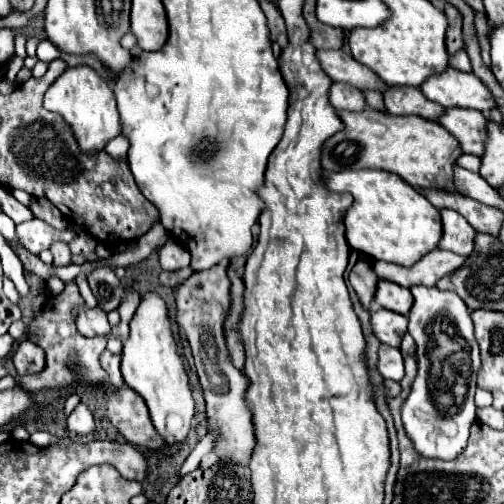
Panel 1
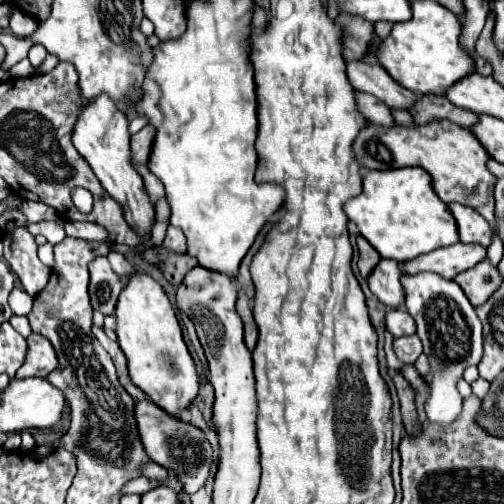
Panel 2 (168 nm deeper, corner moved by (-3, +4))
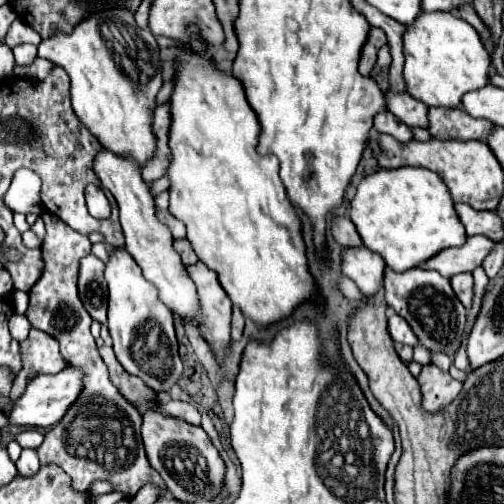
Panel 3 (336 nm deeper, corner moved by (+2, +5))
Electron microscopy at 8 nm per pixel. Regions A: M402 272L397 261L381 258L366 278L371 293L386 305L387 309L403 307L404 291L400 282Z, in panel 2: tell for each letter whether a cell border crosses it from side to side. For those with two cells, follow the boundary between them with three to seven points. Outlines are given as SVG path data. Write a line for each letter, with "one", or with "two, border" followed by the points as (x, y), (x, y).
A: one

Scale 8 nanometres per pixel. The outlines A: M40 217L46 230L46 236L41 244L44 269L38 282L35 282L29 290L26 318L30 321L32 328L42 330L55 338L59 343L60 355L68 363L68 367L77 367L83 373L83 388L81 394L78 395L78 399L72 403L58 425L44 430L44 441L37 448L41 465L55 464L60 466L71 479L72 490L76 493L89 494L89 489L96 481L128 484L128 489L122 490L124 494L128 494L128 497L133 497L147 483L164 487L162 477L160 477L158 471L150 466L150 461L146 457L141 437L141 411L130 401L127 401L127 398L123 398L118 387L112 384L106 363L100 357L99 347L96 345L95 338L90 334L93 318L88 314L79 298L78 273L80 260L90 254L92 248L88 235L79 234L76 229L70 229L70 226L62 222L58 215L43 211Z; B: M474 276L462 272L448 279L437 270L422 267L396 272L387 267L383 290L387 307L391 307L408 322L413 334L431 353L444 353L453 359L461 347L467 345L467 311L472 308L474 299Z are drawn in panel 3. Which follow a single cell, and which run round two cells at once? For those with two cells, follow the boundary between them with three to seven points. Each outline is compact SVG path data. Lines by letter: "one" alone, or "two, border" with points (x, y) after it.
A: one
B: two, border (450, 279), (449, 283), (455, 296), (467, 310)

